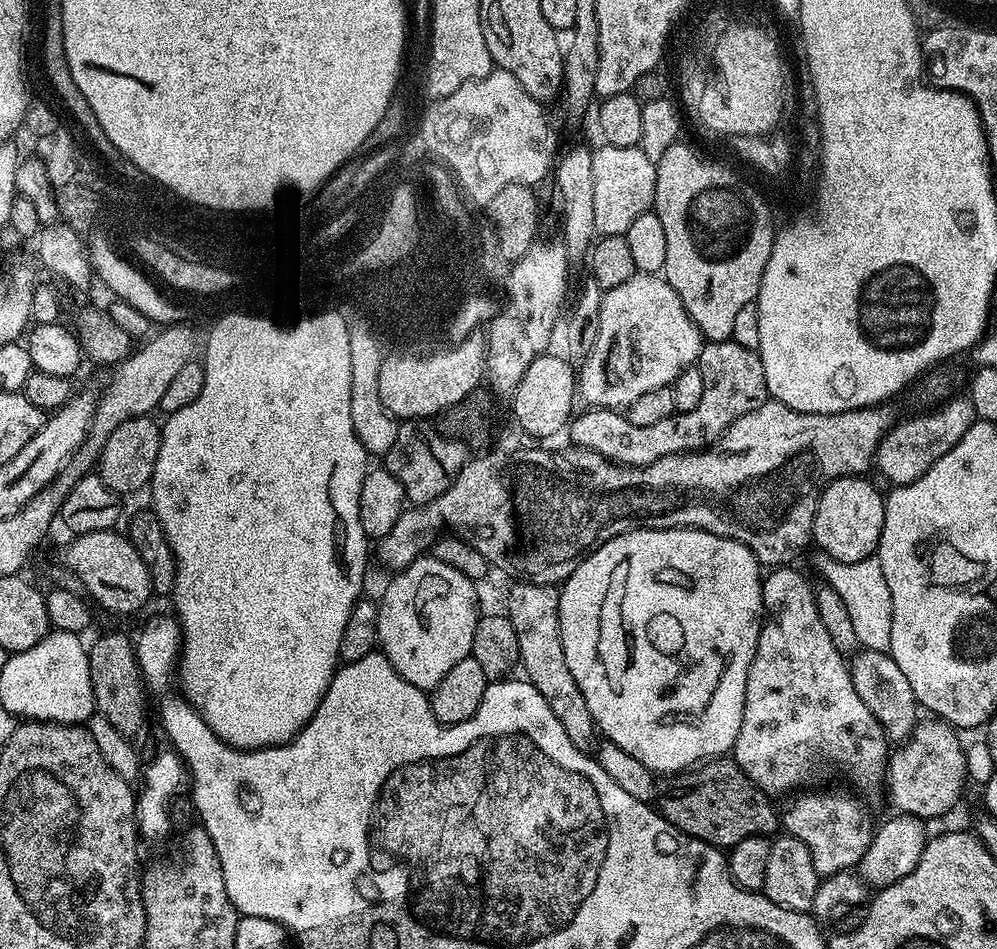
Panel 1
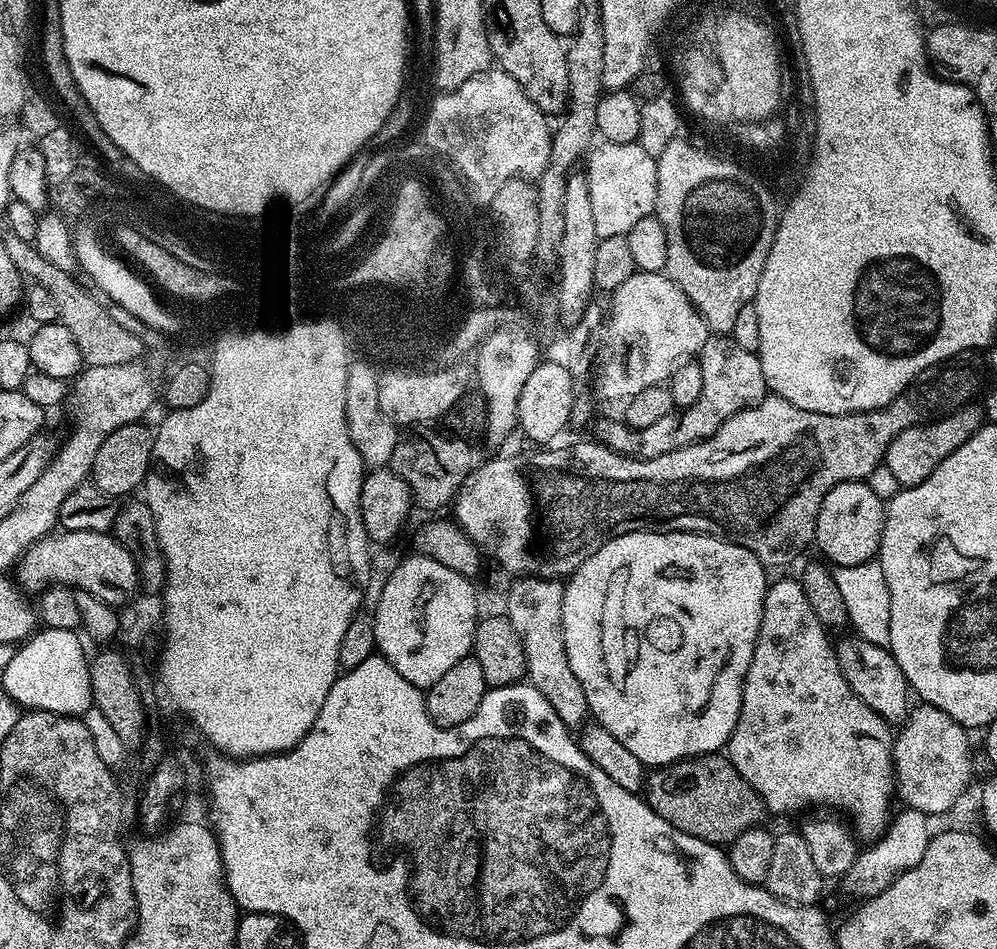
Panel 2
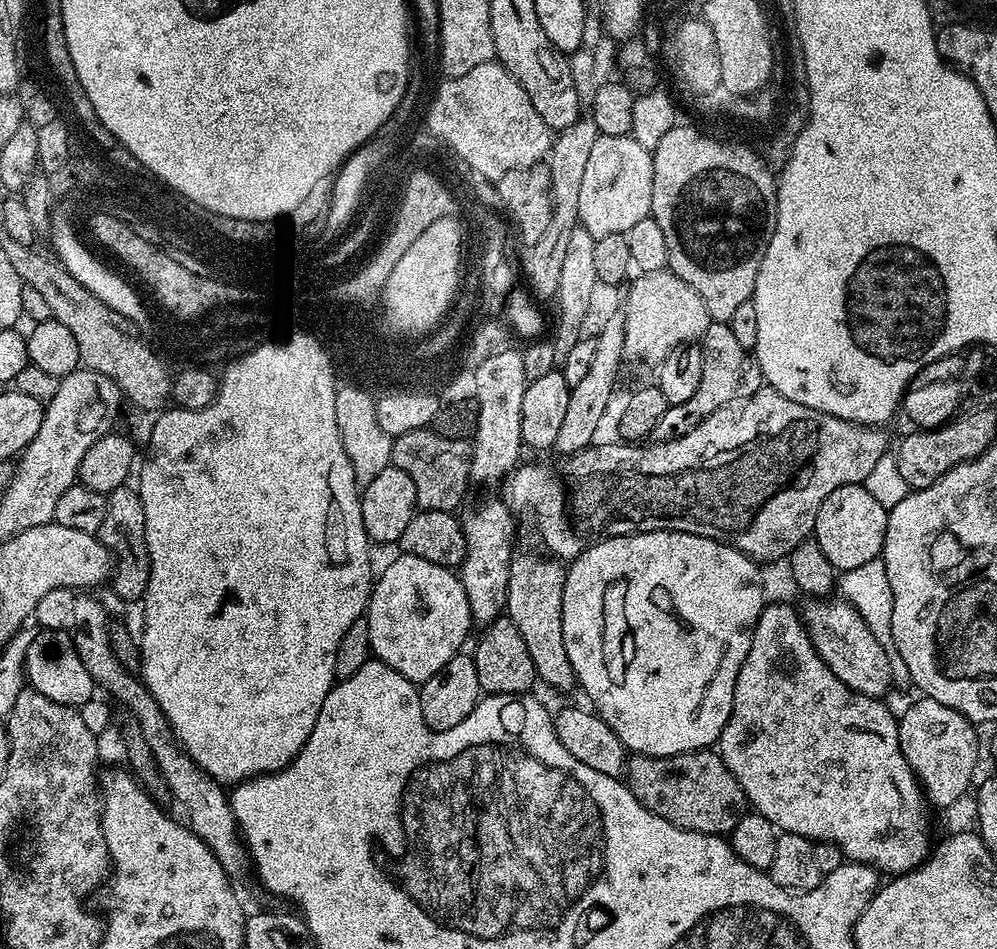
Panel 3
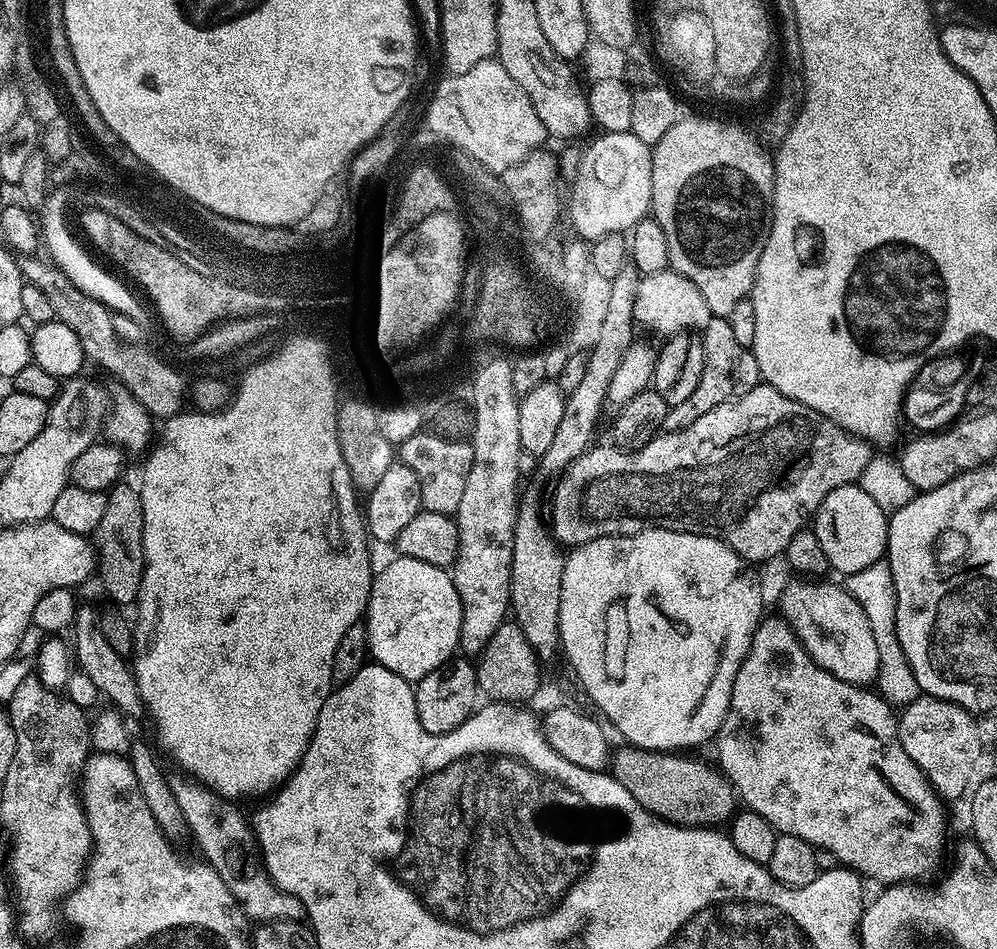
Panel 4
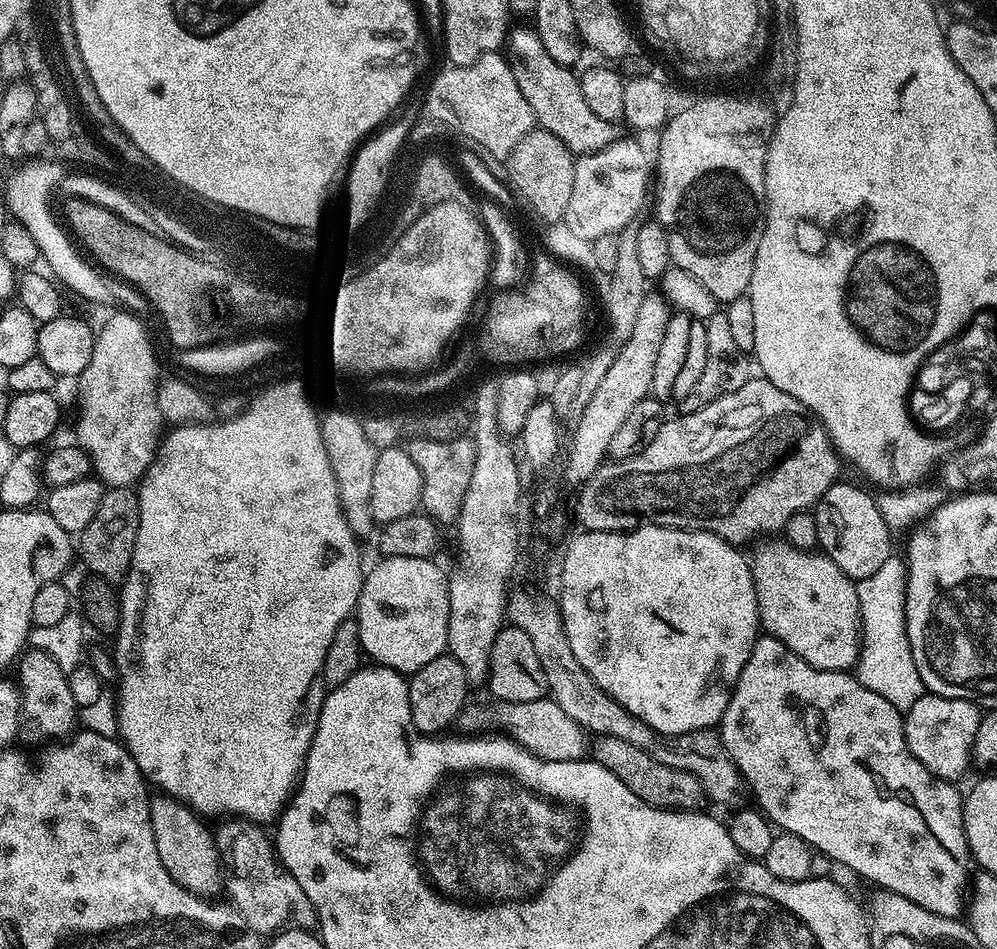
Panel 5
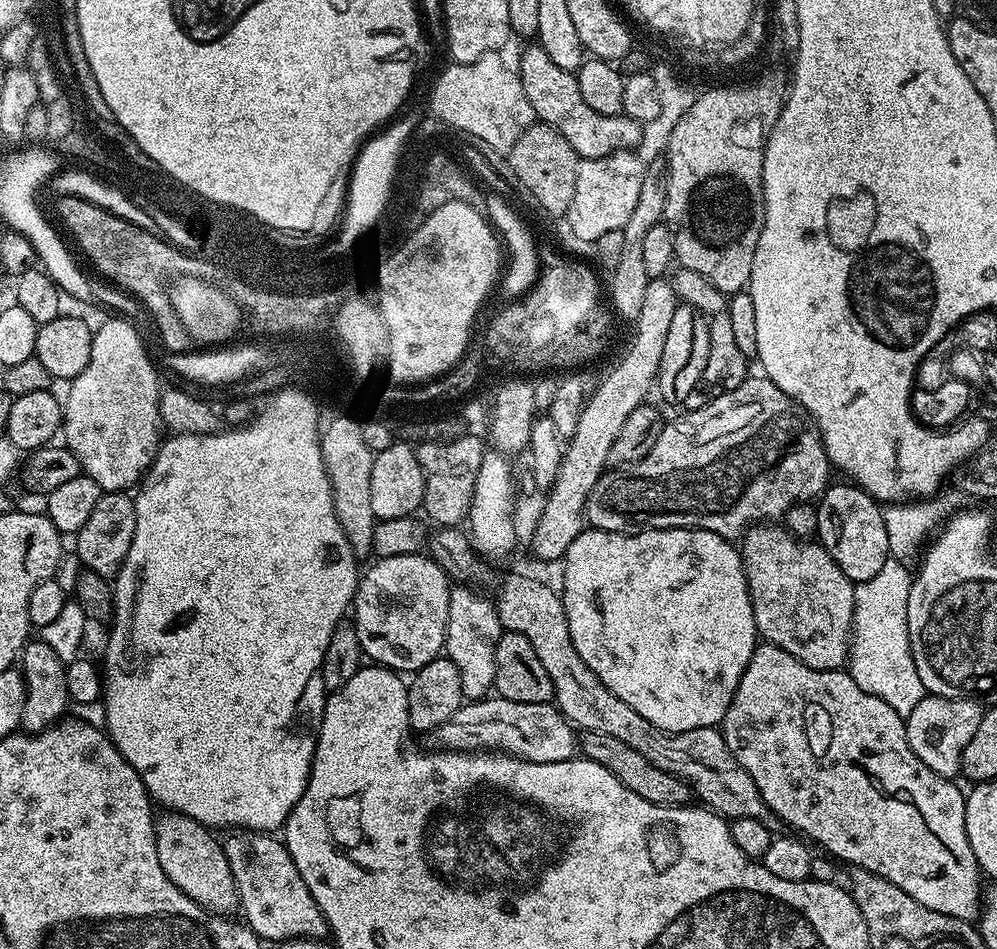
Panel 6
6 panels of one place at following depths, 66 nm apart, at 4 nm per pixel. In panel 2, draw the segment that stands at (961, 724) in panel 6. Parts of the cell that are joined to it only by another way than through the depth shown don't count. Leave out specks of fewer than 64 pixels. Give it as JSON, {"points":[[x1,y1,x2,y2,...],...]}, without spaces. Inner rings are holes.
{"points":[[921,703,920,708,913,707,909,711,906,719,899,725,898,731,894,736,894,743,892,745,892,766,896,774,896,784,898,787,898,796,899,799,904,799,903,802,907,807,918,810,919,812,925,814,938,814,940,811,944,811,950,808,955,801,957,801,958,796,962,794,963,791,966,791,969,788,969,785,973,783,974,778,972,778,972,744,968,741,969,733,966,729,961,726,958,722,954,722,954,718,950,718,950,714,946,714,942,710,938,710,934,706,929,704]]}

